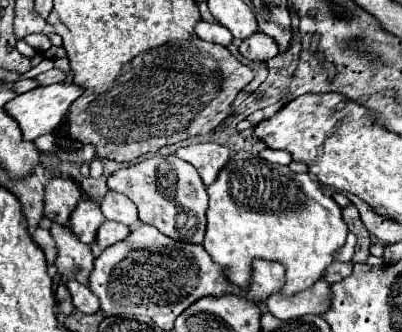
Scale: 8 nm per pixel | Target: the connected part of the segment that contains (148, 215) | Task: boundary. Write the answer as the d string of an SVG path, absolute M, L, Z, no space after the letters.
M155 155L135 165L117 169L107 177L107 185L111 191L123 193L137 205L139 219L143 223L157 227L167 237L197 245L203 243L207 191L191 163L181 161L177 155Z

